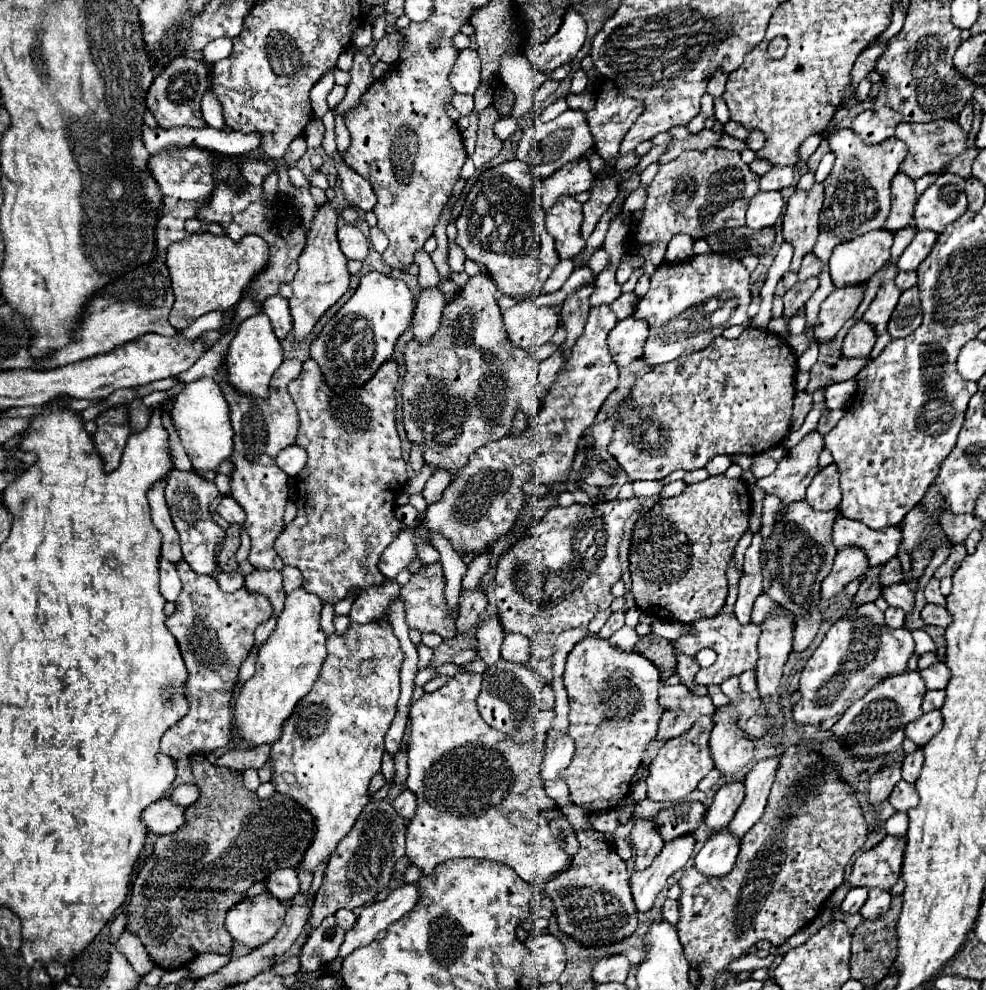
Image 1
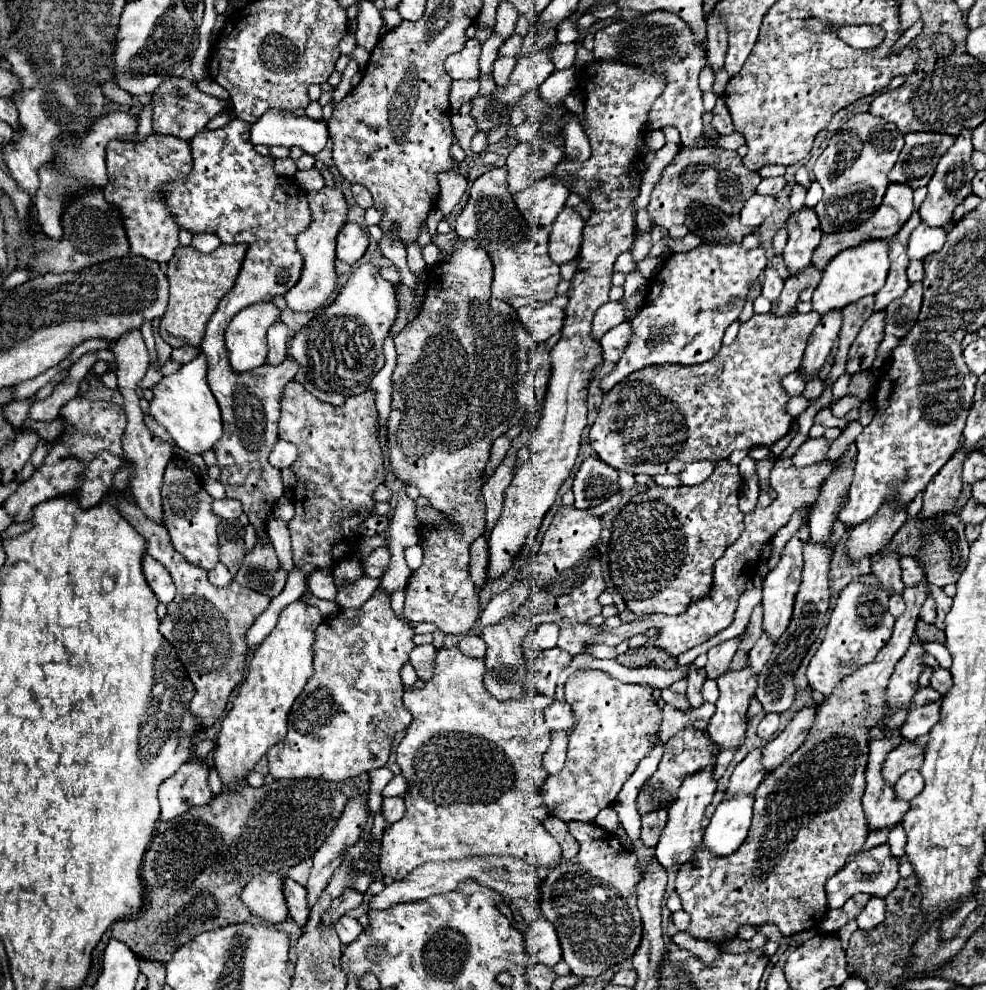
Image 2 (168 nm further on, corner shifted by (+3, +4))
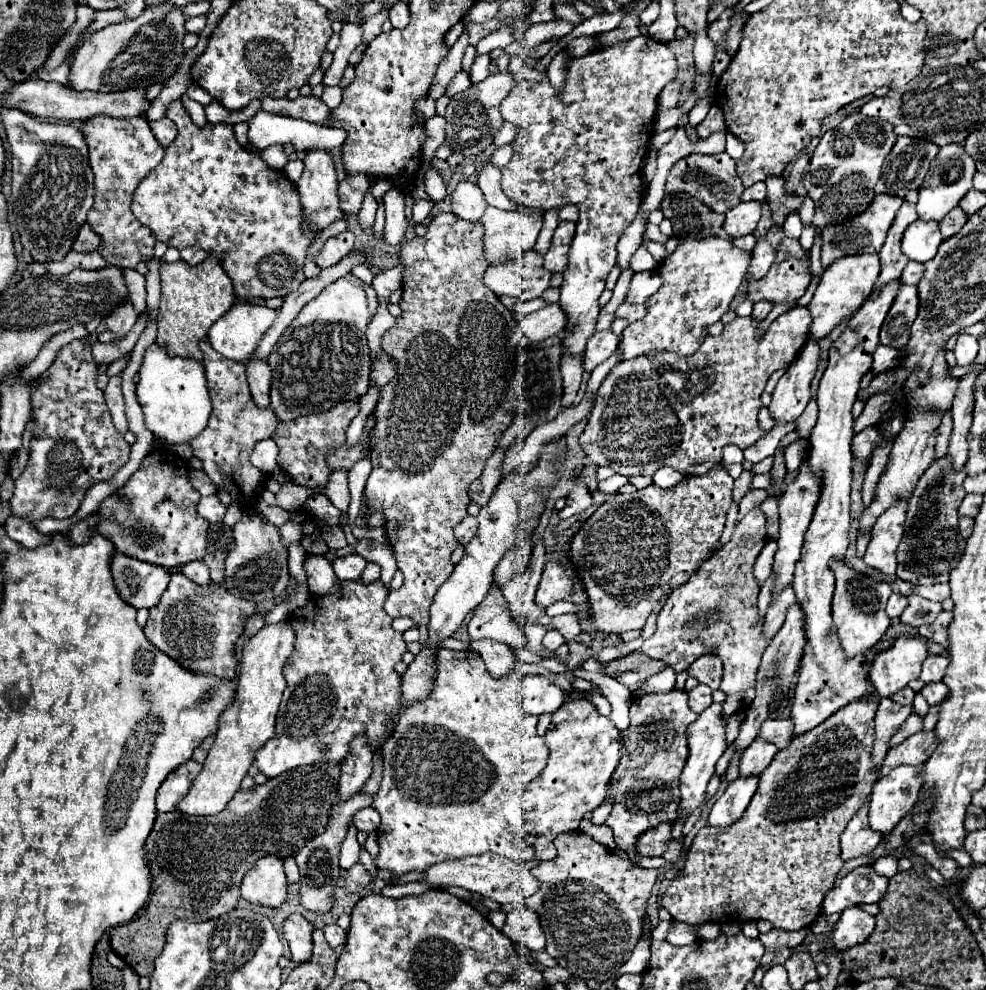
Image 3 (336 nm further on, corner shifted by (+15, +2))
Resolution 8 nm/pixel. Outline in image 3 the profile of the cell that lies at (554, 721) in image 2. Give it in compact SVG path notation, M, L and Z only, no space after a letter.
M524 676L522 678L522 690L524 690L524 706L530 714L542 716L556 712L564 702L564 690L556 688L552 682L548 682L542 676Z

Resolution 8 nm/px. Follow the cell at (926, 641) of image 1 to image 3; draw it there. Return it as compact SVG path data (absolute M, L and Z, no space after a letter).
M930 654L924 662L922 662L922 672L920 672L920 680L924 682L934 682L940 680L944 676L944 670L948 666L948 654Z

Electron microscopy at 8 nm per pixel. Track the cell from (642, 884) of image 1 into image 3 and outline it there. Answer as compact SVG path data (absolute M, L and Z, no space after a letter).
M720 704L708 706L690 726L688 726L688 748L690 748L690 758L688 758L688 768L684 768L684 778L680 778L680 804L676 810L676 818L684 820L688 818L704 800L706 800L706 786L708 780L714 774L716 760L724 754L726 750L726 734L724 734L724 722L720 722Z

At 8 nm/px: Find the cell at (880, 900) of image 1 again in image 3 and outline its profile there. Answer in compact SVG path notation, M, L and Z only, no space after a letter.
M858 906L846 908L836 926L830 930L832 946L838 950L856 946L864 942L872 934L872 930L874 930L874 916L860 910Z

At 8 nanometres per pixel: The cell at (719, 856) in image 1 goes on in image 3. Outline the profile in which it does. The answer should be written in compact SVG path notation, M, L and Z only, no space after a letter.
M758 776L756 778L736 778L728 784L726 792L714 802L710 814L708 814L708 826L726 830L734 822L738 822L744 814L744 810L750 804L752 794L756 792Z

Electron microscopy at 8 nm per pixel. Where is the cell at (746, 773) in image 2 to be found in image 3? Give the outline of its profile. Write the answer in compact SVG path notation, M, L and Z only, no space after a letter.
M756 738L740 756L740 778L760 776L762 770L772 762L776 752L778 752L776 746Z

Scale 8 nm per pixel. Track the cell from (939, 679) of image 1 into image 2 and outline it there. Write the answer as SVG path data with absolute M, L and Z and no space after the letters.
M938 668L938 670L932 674L932 678L930 678L930 686L944 696L944 694L948 692L948 688L952 686L952 676L950 676L950 672L944 670L944 668Z

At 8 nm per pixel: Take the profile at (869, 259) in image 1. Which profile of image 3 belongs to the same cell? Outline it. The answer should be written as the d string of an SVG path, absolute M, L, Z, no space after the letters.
M858 254L858 256L844 256L836 260L832 266L828 266L820 278L820 284L812 296L812 302L808 304L808 310L812 314L812 328L810 338L820 340L830 334L830 330L840 324L842 318L852 316L862 302L872 292L872 286L876 284L876 278L880 274L880 260L876 254Z

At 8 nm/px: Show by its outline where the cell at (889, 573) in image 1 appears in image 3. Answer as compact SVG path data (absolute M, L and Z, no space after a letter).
M912 584L912 592L930 600L944 600L950 596L950 586L948 584L934 584L934 586L920 586L920 584Z

